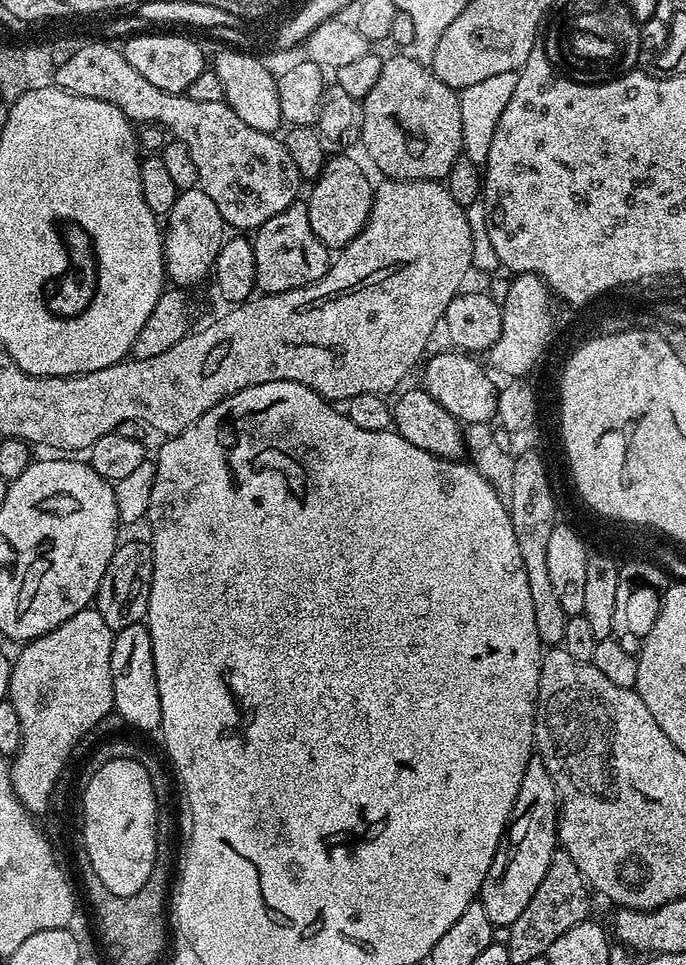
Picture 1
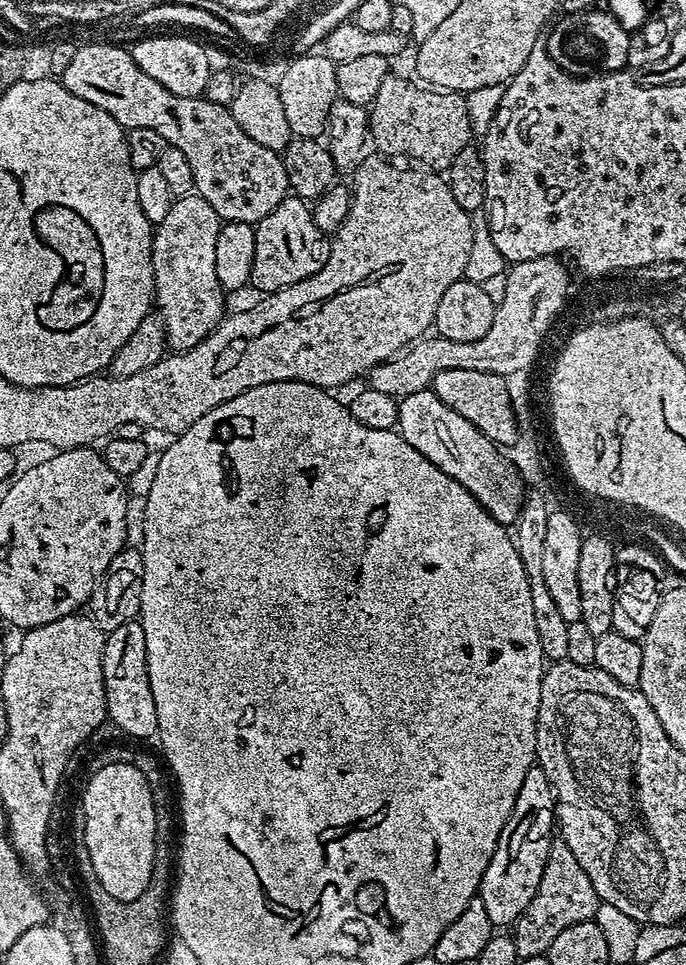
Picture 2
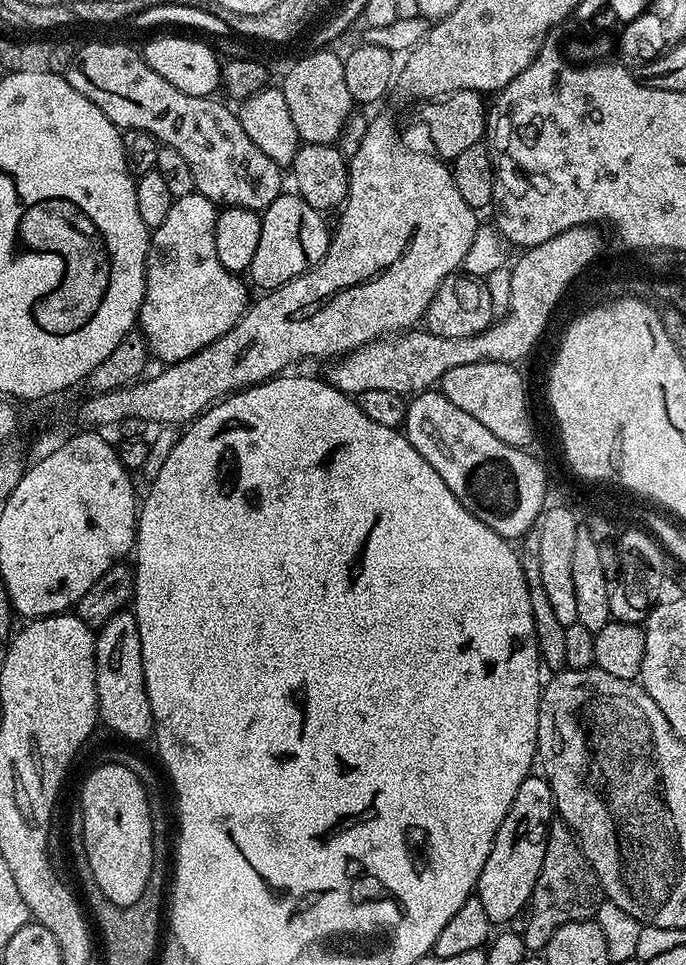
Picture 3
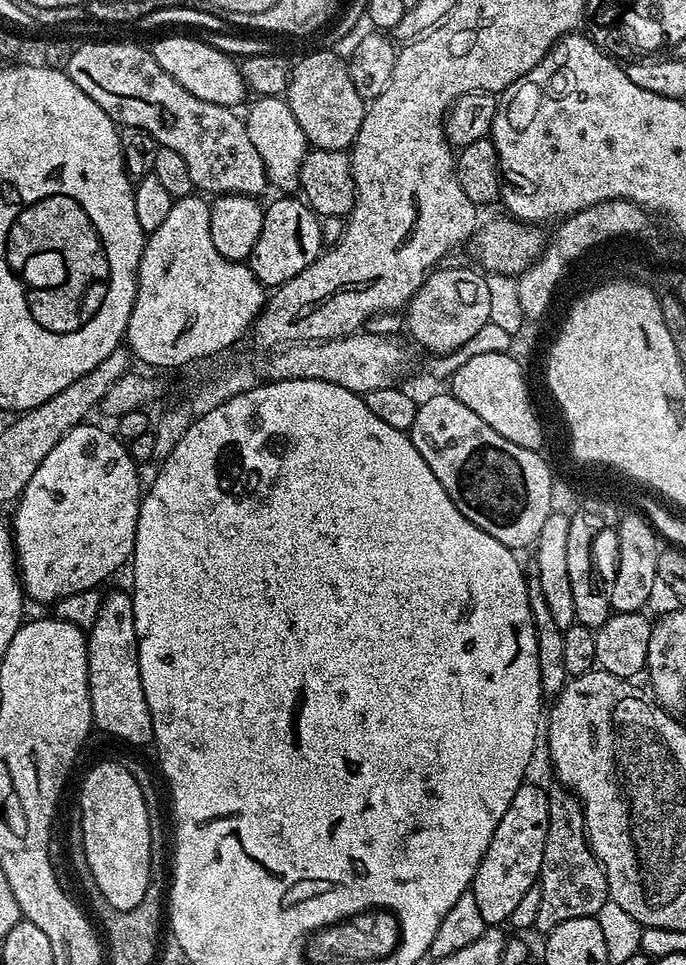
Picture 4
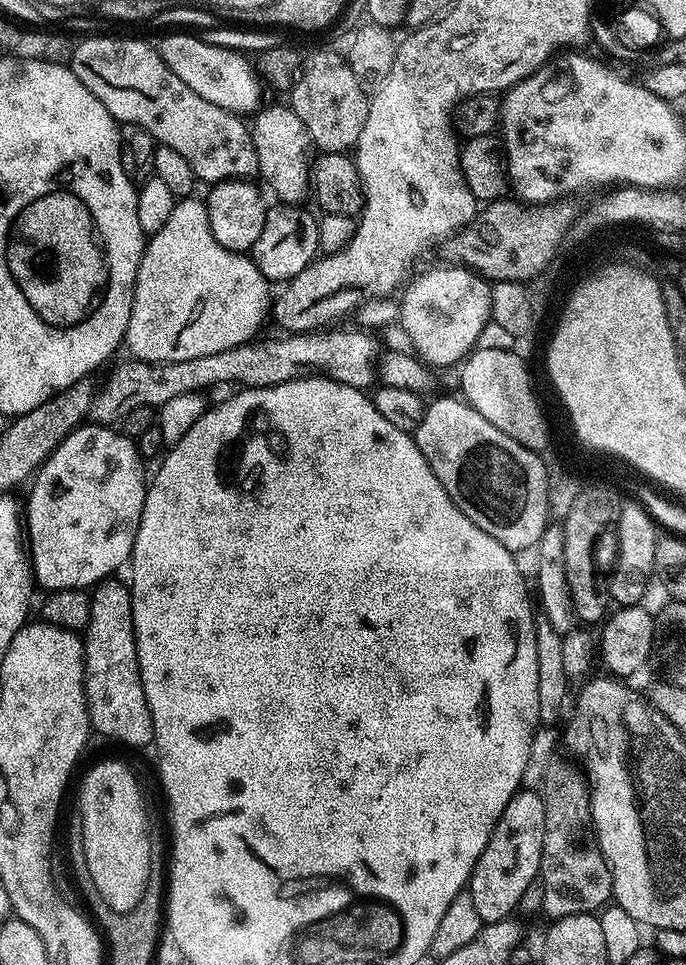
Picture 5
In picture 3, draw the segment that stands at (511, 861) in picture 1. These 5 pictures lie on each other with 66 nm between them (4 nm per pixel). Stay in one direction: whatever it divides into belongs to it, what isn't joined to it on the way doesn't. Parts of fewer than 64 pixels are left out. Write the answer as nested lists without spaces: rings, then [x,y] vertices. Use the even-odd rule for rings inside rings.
[[[529,774],[522,786],[518,786],[518,794],[514,794],[514,802],[494,838],[490,858],[486,858],[486,866],[482,866],[482,874],[476,883],[474,895],[482,902],[486,918],[490,918],[492,925],[507,925],[507,920],[514,919],[520,911],[521,915],[529,907],[542,870],[548,830],[553,820],[554,801],[547,780],[543,775]]]

